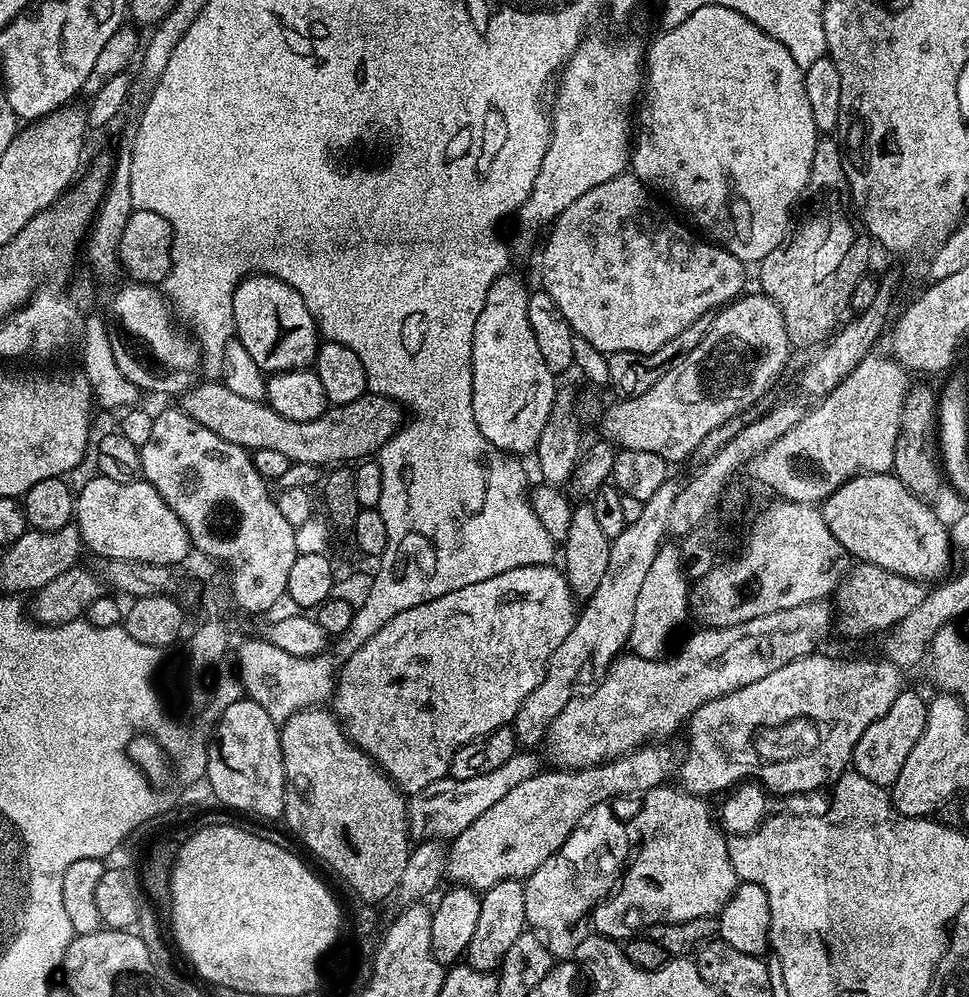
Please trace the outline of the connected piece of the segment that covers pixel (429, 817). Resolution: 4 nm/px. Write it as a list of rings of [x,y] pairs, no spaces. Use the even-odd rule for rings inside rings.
[[[517,751],[496,770],[490,770],[481,777],[454,779],[447,776],[413,793],[407,801],[408,829],[411,837],[423,842],[430,839],[446,840],[462,833],[466,830],[466,826],[472,825],[478,817],[494,806],[499,799],[504,798],[510,790],[514,790],[519,783],[526,782],[526,779],[536,777],[543,771],[544,762],[541,755],[539,758],[532,752],[535,751]]]

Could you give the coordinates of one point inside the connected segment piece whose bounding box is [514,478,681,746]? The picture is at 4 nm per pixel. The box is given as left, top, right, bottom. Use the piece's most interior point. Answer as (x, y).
(602, 630)

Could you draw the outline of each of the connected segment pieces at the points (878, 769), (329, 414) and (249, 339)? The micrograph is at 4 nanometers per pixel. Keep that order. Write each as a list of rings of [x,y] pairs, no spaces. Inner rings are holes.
[[[900,691],[898,698],[894,698],[894,706],[890,706],[890,710],[882,714],[882,718],[866,726],[862,738],[858,738],[852,751],[851,767],[854,771],[862,774],[862,778],[870,778],[870,782],[885,790],[891,789],[893,782],[898,778],[898,770],[902,770],[902,762],[906,762],[918,738],[922,738],[928,721],[928,700],[920,697],[916,692],[908,691]]]
[[[222,382],[204,383],[197,383],[196,387],[179,397],[181,412],[194,418],[199,427],[218,434],[218,438],[234,442],[234,446],[249,450],[278,450],[294,464],[340,466],[345,462],[375,457],[406,420],[405,409],[395,400],[366,394],[354,402],[329,407],[327,412],[314,418],[314,422],[290,422],[290,418],[282,418],[282,414],[274,411],[264,400],[242,398],[242,394],[234,394],[234,390]]]
[[[248,276],[237,284],[232,299],[235,339],[246,346],[250,358],[265,374],[308,368],[318,347],[316,319],[310,314],[302,294],[273,276]]]

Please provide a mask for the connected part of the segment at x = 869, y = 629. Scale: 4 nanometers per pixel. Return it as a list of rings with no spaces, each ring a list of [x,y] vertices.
[[[867,562],[855,565],[834,593],[834,624],[844,636],[872,636],[875,632],[887,633],[906,614],[917,608],[925,596],[926,588],[919,580],[894,574],[882,566]]]

